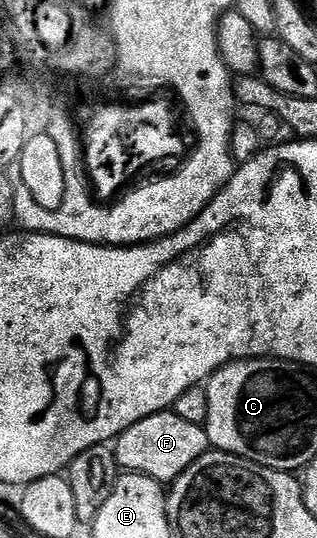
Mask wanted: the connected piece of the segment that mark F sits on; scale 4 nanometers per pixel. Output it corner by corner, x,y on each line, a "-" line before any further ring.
174,411
155,413
122,431
115,438
116,461
121,470
141,473
161,483
177,481
203,453
209,452
207,428
203,425
186,423

